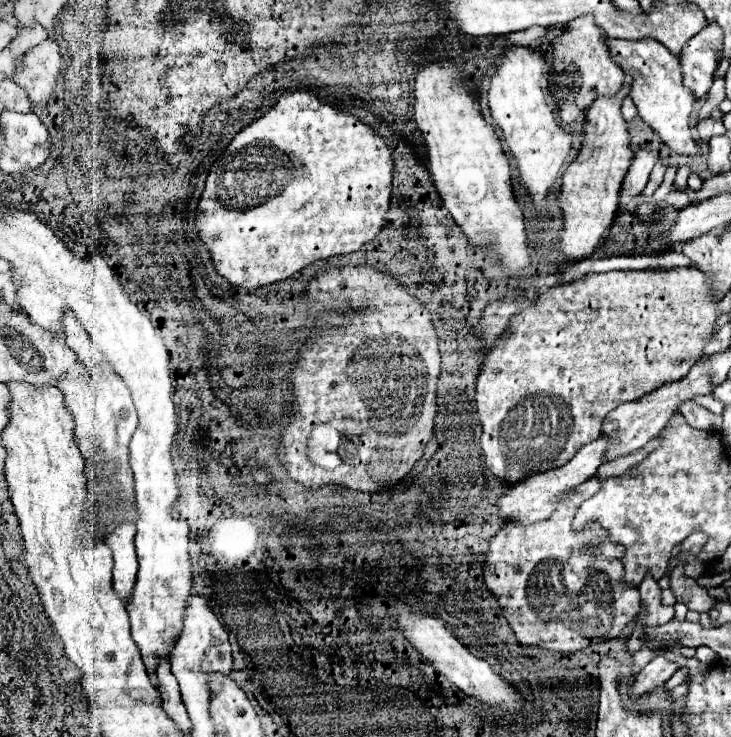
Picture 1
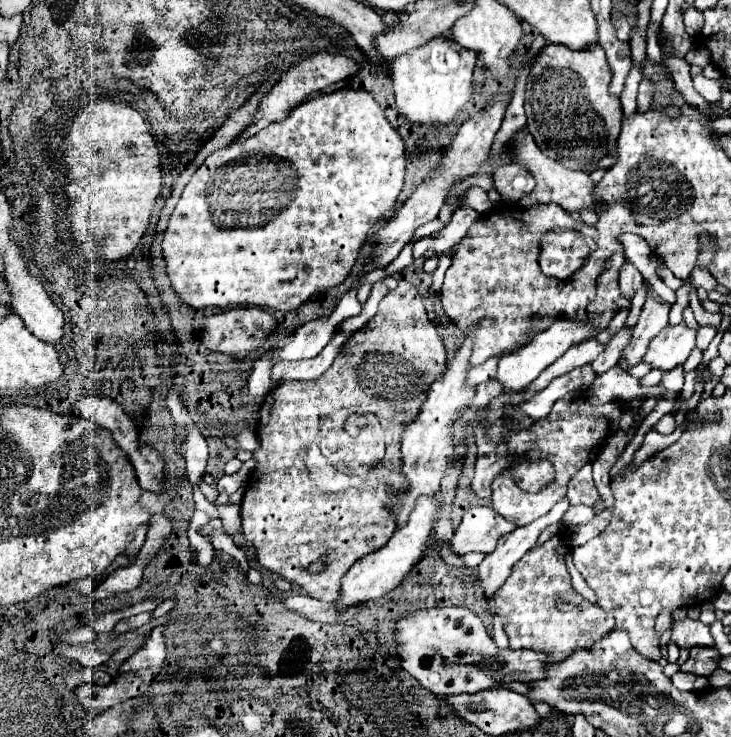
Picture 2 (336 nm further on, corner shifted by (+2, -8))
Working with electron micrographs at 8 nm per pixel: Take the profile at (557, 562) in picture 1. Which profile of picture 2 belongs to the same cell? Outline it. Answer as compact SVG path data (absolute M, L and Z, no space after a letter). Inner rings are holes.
M555 536L545 542L541 548L535 548L525 554L521 562L517 562L503 584L501 592L495 598L495 612L507 618L505 634L509 638L509 648L513 650L535 650L543 652L549 662L561 662L575 648L589 650L599 638L607 635L615 628L615 619L611 613L591 604L572 588L571 578L565 566L565 554L569 552L567 540L563 536ZM565 600L580 607L576 619L572 614L557 608L557 602Z

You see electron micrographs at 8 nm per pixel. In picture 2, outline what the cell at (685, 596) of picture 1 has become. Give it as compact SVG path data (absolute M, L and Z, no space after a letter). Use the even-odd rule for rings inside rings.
M689 618L675 624L673 642L679 648L713 648L715 646L715 640L709 632L709 626L699 620L695 622Z

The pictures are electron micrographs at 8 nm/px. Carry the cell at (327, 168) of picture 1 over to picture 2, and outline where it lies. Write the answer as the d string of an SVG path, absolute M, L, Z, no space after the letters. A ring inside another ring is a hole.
M341 88L331 94L319 94L305 104L297 106L293 110L293 116L289 120L283 120L281 124L273 124L273 128L265 128L261 136L253 136L253 140L245 140L241 144L229 144L225 148L219 148L207 160L199 166L199 170L193 174L191 182L185 186L173 214L169 220L169 226L165 230L161 250L165 260L165 270L171 280L171 288L179 296L179 300L191 308L211 308L211 306L233 306L233 304L255 304L265 306L269 310L289 312L301 306L303 302L311 300L317 294L323 294L329 288L339 286L345 282L345 278L351 274L351 268L357 260L359 248L365 244L367 234L371 226L383 224L383 214L391 214L391 210L397 204L397 196L403 188L403 176L405 176L405 144L399 136L399 132L391 126L391 122L385 118L383 108L377 104L377 100L365 92L365 90L351 90ZM241 154L260 154L267 160L245 160Z

